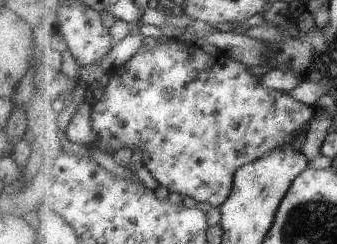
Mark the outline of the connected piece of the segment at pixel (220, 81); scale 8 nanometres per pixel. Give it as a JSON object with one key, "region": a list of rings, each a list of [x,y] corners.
{"region":[[[171,39],[170,40],[170,46],[168,44],[162,44],[158,43],[154,48],[146,49],[144,46],[142,48],[140,47],[137,52],[126,62],[124,63],[117,63],[114,68],[109,73],[109,81],[107,85],[105,86],[104,94],[102,94],[102,97],[100,100],[98,100],[95,104],[93,104],[93,110],[92,110],[92,128],[94,128],[94,132],[98,134],[98,140],[94,142],[94,149],[98,150],[99,152],[102,152],[104,154],[108,154],[108,156],[113,156],[118,150],[124,148],[132,148],[134,152],[137,154],[142,155],[141,163],[144,168],[147,168],[148,171],[151,173],[152,177],[161,185],[164,186],[168,192],[178,192],[182,196],[190,196],[193,199],[195,199],[197,202],[208,202],[212,207],[221,207],[229,198],[230,194],[232,194],[233,187],[234,187],[234,176],[242,166],[245,164],[254,162],[255,160],[260,160],[261,158],[264,158],[264,156],[268,156],[270,152],[274,152],[276,148],[280,148],[283,144],[291,144],[291,142],[294,140],[294,137],[297,133],[300,133],[302,131],[302,128],[305,128],[305,124],[310,120],[310,118],[314,117],[315,109],[311,105],[303,104],[302,102],[299,102],[298,100],[295,100],[288,94],[288,92],[280,91],[280,90],[274,90],[270,88],[266,88],[264,84],[262,84],[262,80],[259,76],[255,76],[251,74],[249,70],[250,66],[246,66],[244,62],[240,62],[240,60],[232,60],[228,54],[224,54],[224,52],[217,51],[214,54],[207,54],[202,50],[198,44],[192,44],[188,43],[187,41],[180,41],[177,39]]]}

